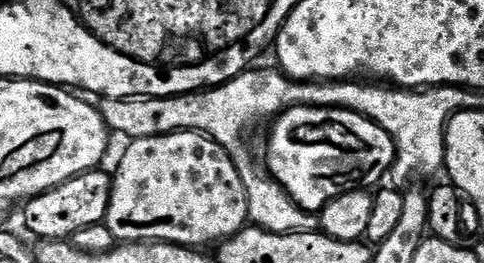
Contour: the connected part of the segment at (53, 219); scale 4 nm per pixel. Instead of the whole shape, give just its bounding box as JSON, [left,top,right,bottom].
[23,170,112,240]

